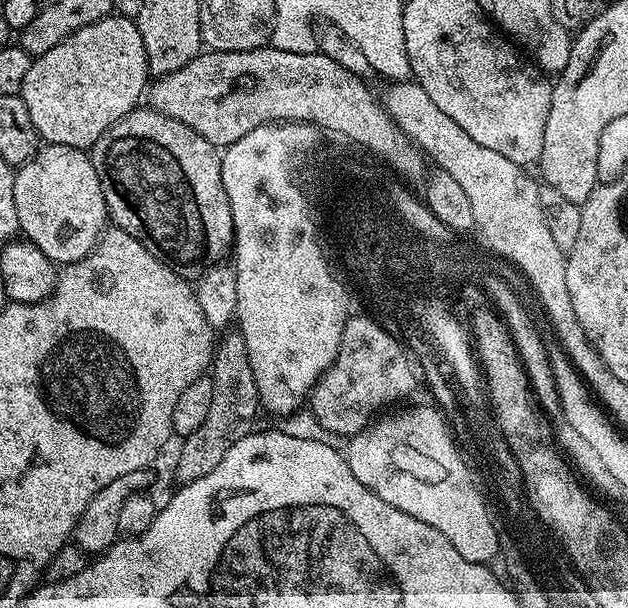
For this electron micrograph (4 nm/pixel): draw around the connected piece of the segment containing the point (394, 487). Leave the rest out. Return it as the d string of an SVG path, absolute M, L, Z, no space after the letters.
M425 412L409 413L403 418L394 420L373 419L368 427L347 441L346 459L354 478L369 488L382 502L418 518L418 522L426 522L426 526L434 526L466 558L466 562L488 564L497 559L500 551L498 534L492 525L490 514L486 510L485 493L479 483L472 478L473 469L469 466L460 467L456 460L456 452L452 452L452 444L448 444L449 431L441 423L441 416Z

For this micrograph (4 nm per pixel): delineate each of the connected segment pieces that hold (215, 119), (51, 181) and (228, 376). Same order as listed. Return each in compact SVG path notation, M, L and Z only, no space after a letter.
M273 46L249 52L201 51L182 70L153 79L146 100L166 114L202 134L212 144L238 142L250 130L273 122L303 122L328 132L341 132L380 160L385 160L405 181L423 181L426 157L415 141L393 122L388 109L363 79L319 50L287 52Z
M44 144L29 160L15 169L15 174L14 207L18 210L23 239L38 246L38 250L42 250L42 254L46 254L46 258L50 258L57 266L73 264L90 255L110 220L106 198L102 198L102 182L98 182L91 155L70 146Z
M228 330L223 333L224 336L215 341L214 355L210 365L210 375L212 385L214 386L214 398L210 401L210 414L206 414L206 422L194 430L194 434L183 437L180 448L180 457L176 460L176 476L180 484L189 484L214 470L222 458L226 458L226 453L230 451L230 446L234 442L242 442L252 431L256 420L256 412L261 411L260 395L258 394L258 382L254 382L254 370L250 370L250 358L246 354L246 342L238 330Z

